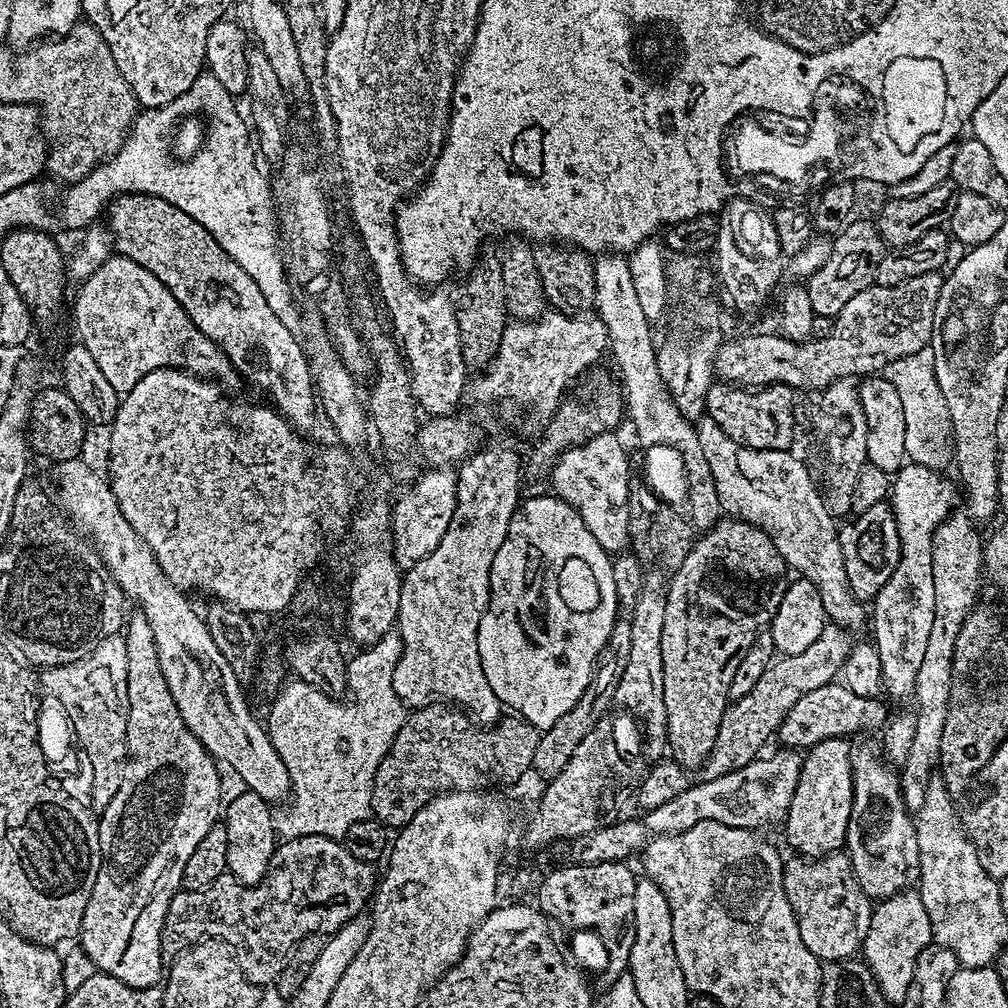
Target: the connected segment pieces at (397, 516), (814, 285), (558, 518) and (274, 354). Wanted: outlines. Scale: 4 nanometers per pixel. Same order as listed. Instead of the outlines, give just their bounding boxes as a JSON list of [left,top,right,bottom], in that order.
[[390,466,457,569],[806,218,885,318],[478,499,606,726],[106,192,318,430]]

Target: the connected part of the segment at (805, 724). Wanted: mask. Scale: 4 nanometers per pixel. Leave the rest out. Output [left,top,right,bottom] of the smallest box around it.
[776,682,890,750]

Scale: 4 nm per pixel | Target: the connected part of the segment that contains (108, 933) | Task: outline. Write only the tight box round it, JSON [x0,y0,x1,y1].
[78,614,222,988]

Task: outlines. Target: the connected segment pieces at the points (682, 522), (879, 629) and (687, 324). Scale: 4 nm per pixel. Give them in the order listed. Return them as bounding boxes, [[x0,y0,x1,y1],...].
[[628,474,694,570],[870,462,960,699],[656,255,725,422]]

